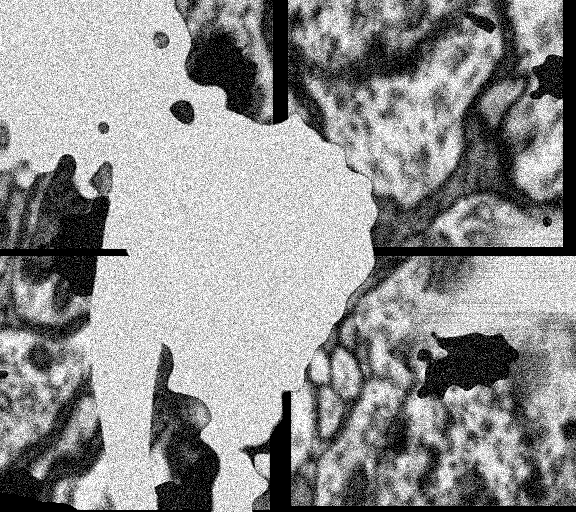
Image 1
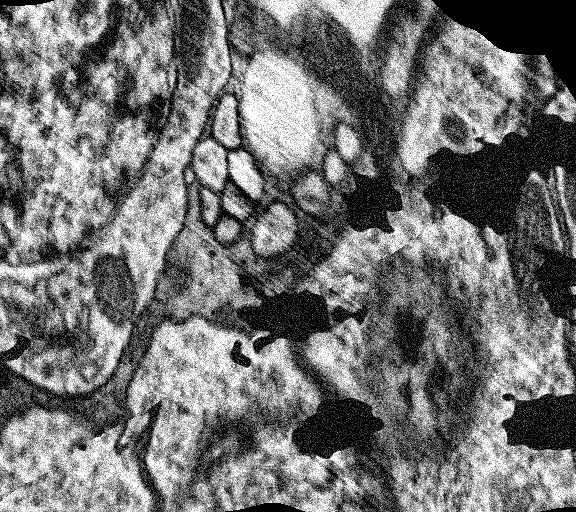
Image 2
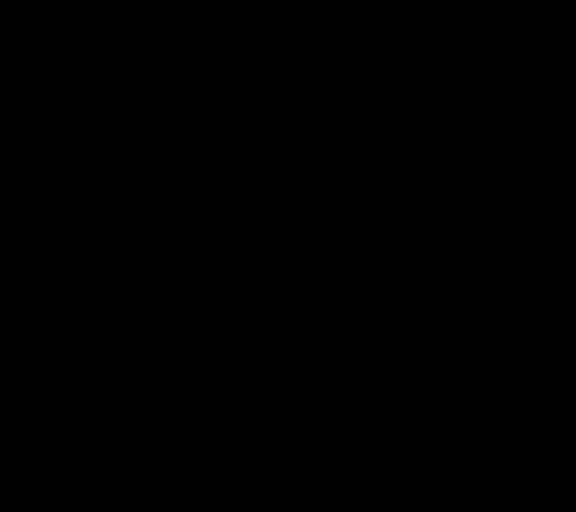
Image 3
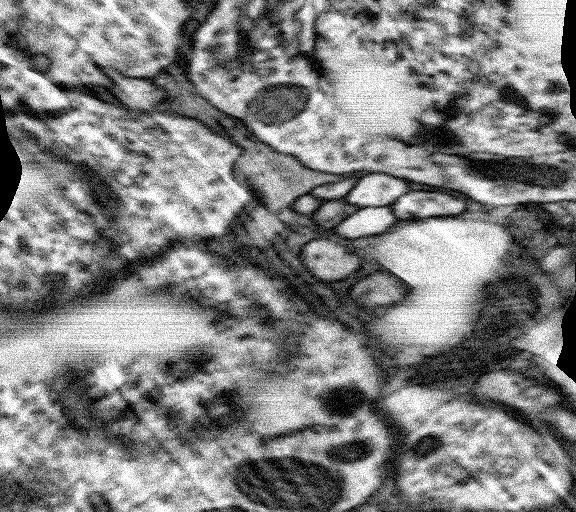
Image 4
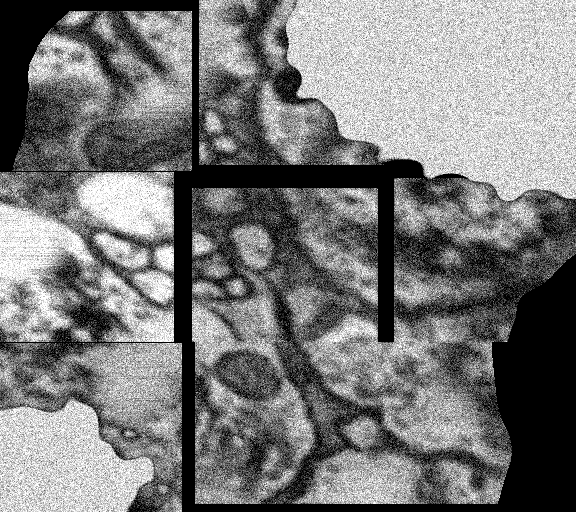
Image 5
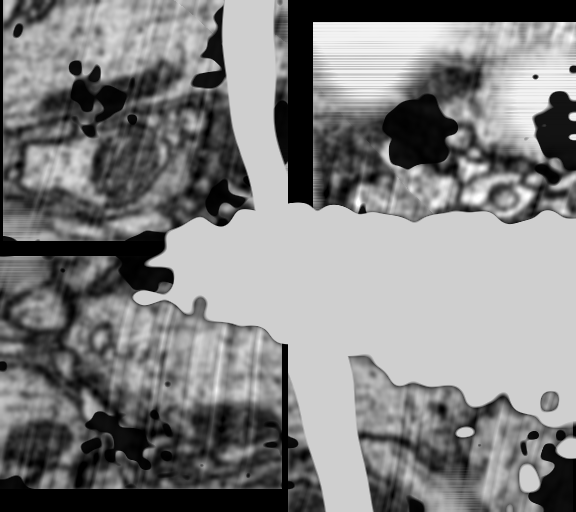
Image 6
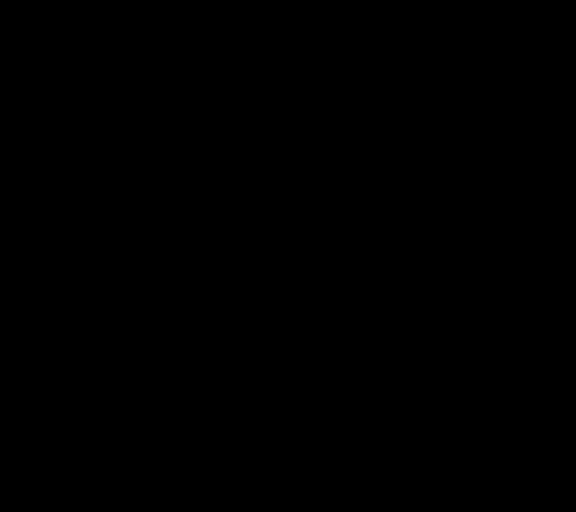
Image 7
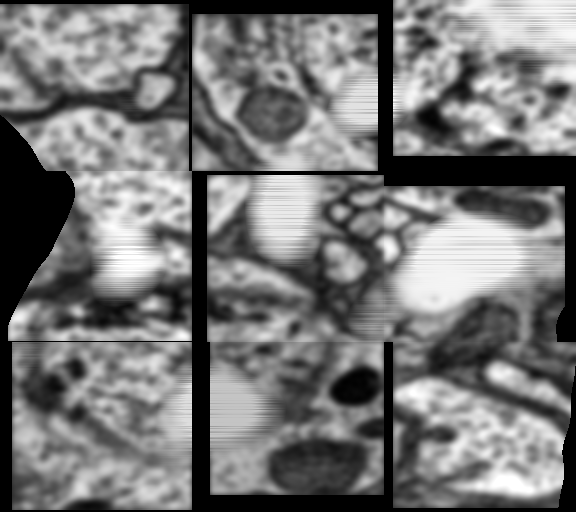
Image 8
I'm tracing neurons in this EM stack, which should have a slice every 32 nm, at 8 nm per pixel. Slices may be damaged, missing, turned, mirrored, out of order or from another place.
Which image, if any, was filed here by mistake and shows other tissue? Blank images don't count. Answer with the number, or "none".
6

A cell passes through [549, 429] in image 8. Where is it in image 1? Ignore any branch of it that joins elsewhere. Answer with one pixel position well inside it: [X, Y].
[20, 374]

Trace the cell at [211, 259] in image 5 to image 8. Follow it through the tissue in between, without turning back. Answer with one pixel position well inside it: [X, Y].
[365, 225]

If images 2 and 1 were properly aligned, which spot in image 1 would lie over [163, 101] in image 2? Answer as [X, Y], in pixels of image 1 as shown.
[393, 447]

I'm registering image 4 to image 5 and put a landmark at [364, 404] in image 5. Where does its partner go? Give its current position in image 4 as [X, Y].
[152, 119]

